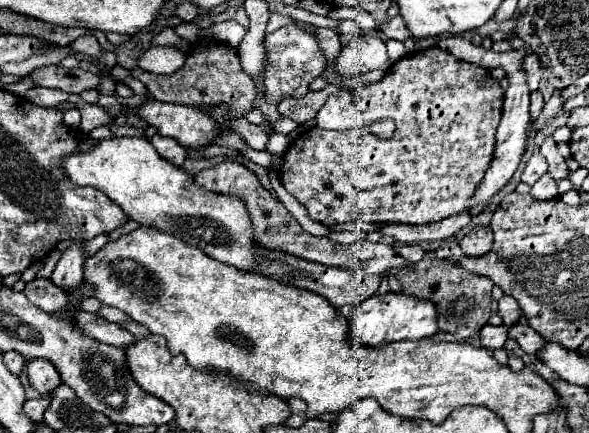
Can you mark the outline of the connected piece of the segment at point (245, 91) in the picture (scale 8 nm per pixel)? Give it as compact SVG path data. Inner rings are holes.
M202 42L186 58L186 64L170 76L156 76L156 74L150 74L142 68L134 68L132 76L136 80L140 80L156 100L162 100L162 102L188 104L188 106L200 106L200 104L220 106L220 104L226 104L226 106L230 106L234 116L244 116L248 110L254 108L254 98L256 98L254 82L248 74L244 74L242 66L240 66L238 52L226 44Z

